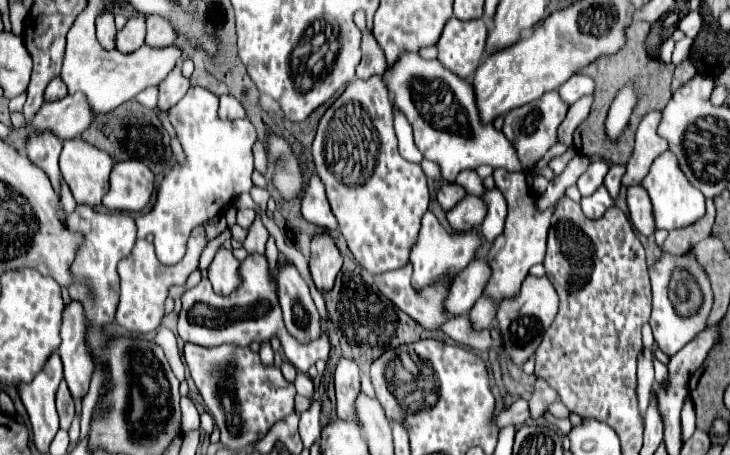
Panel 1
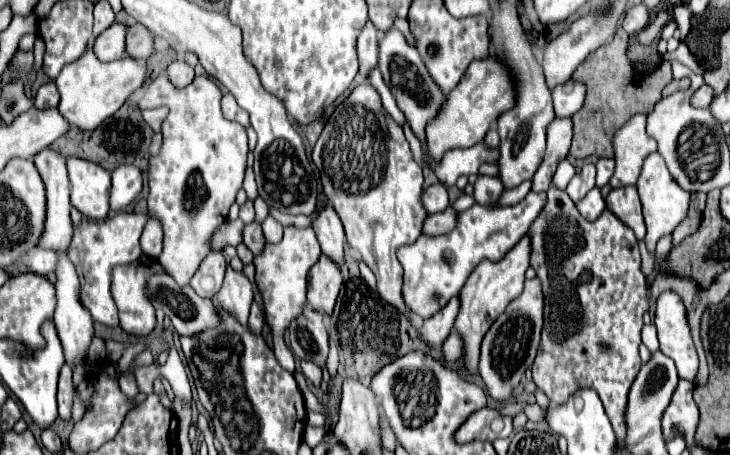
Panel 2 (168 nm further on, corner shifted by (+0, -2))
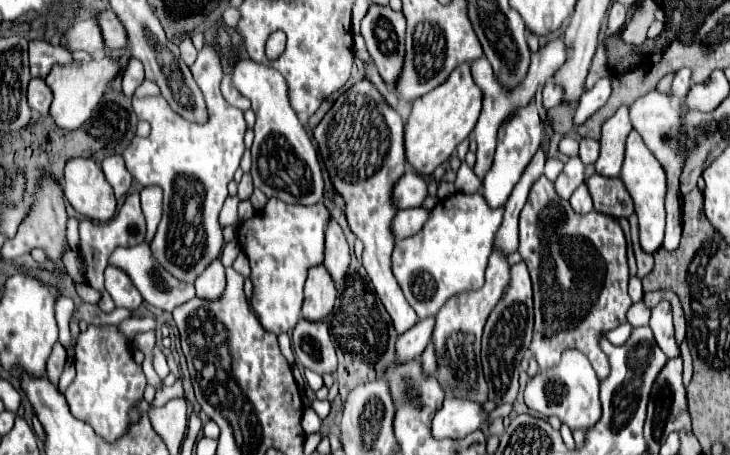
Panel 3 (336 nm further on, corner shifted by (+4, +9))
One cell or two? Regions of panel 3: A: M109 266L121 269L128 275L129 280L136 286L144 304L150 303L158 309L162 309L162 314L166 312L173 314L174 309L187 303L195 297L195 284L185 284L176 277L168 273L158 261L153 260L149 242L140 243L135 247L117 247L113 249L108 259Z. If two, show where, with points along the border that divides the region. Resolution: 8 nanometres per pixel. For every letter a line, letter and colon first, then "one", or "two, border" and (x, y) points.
A: one

